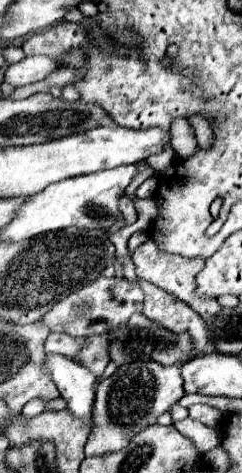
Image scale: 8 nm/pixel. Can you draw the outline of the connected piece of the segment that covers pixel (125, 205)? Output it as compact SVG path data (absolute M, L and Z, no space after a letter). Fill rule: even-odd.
M125 192L123 193L123 196L121 196L119 210L120 212L123 212L123 216L125 216L125 222L127 222L127 224L133 224L133 222L137 220L134 203L127 197Z

